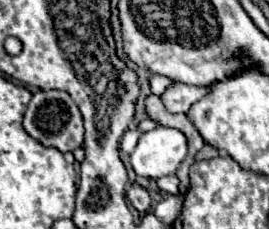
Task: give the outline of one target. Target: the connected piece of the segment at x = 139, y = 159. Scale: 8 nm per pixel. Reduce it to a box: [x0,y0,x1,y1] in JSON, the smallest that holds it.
[130,126,188,180]

